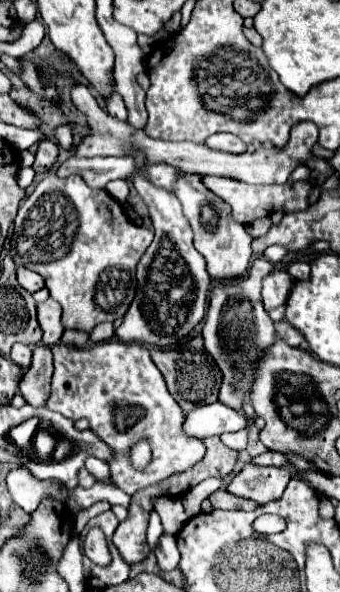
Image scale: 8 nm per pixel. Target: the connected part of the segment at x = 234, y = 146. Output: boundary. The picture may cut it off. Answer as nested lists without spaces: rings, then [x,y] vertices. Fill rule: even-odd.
[[[230,133],[210,135],[204,145],[210,149],[216,149],[216,151],[226,151],[226,153],[244,153],[246,151],[246,145],[236,135],[230,135]]]

